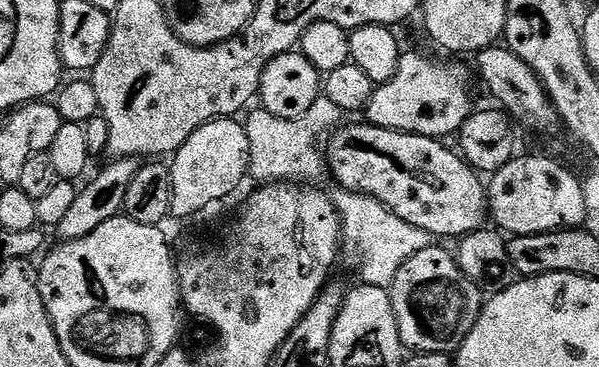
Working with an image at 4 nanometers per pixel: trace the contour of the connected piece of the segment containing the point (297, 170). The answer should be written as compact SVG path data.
M325 97L313 101L309 113L301 113L301 117L296 119L273 117L273 113L268 111L255 110L245 119L249 137L250 178L255 178L254 182L259 185L284 181L298 181L304 185L318 184L318 179L323 174L326 176L329 171L325 158L325 140L344 122L345 112L337 109L337 105L333 105L333 101Z

